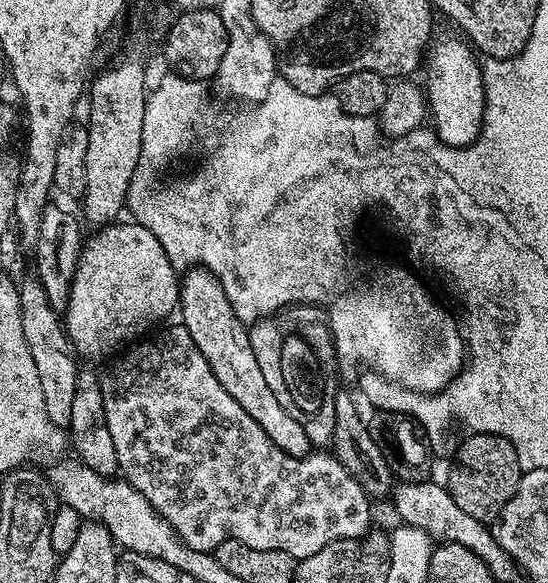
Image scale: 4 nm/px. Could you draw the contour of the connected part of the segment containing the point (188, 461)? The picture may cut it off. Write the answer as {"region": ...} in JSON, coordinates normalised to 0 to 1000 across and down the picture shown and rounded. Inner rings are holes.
{"region":[[[332,559],[303,563],[290,566],[299,569],[285,568],[281,575],[268,580],[277,583],[263,581],[234,595],[223,605],[226,611],[184,645],[184,676],[192,683],[192,724],[199,731],[201,750],[206,751],[212,767],[215,808],[223,822],[245,834],[257,847],[265,847],[272,868],[279,868],[279,875],[286,875],[286,882],[294,882],[294,889],[301,889],[301,895],[308,895],[308,902],[316,902],[323,918],[352,943],[391,949],[392,940],[403,937],[403,930],[431,926],[447,930],[447,937],[462,937],[462,943],[513,943],[544,964],[578,950],[578,943],[600,937],[609,926],[651,926],[668,921],[670,904],[677,899],[681,864],[661,834],[633,810],[624,792],[589,772],[569,774],[566,782],[529,782],[511,772],[495,756],[491,744],[484,744],[484,738],[476,738],[476,731],[469,731],[469,724],[462,724],[462,717],[454,717],[454,710],[422,681],[418,669],[403,662],[396,642],[389,642],[381,621],[374,621],[374,607],[367,607],[352,580],[345,580],[345,566]]]}

